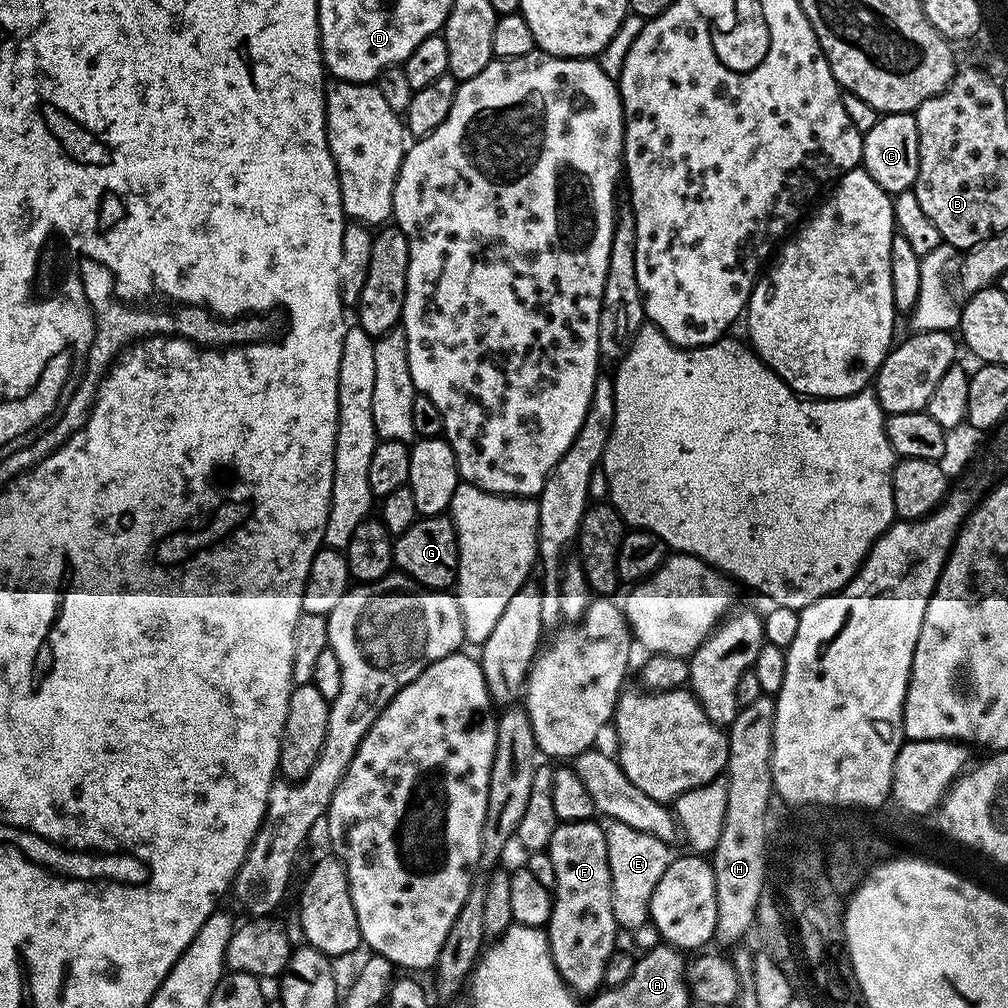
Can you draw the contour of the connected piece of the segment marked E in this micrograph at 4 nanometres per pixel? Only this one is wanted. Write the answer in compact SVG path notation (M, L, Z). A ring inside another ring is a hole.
M613 820L604 828L606 834L606 854L610 858L610 878L612 879L612 905L617 929L635 930L647 925L650 920L650 898L654 898L654 886L666 874L666 866L673 853L668 853L670 844L660 841L653 834L634 830L631 826Z

